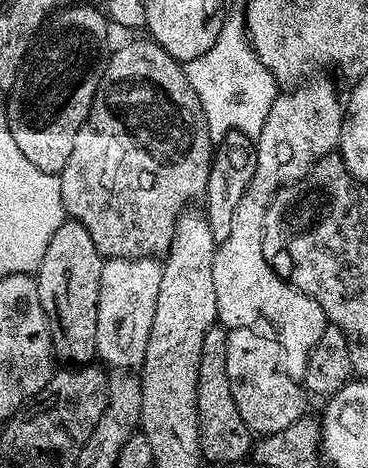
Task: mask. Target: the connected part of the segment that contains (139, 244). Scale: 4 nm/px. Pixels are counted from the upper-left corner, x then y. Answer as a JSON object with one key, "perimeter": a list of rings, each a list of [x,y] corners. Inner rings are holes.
{"perimeter":[[[153,39],[146,41],[130,41],[113,50],[109,61],[106,62],[106,70],[100,79],[100,87],[92,99],[92,107],[88,111],[88,119],[80,127],[76,135],[76,144],[72,146],[72,152],[68,155],[68,163],[64,163],[64,171],[60,175],[60,195],[62,205],[66,209],[67,218],[79,221],[79,223],[92,235],[92,241],[96,243],[96,251],[104,259],[112,257],[158,257],[170,252],[170,244],[174,239],[174,232],[178,226],[178,219],[191,203],[203,196],[206,192],[206,184],[210,178],[212,164],[212,142],[208,123],[204,115],[204,107],[192,91],[192,83],[188,83],[186,70],[173,57],[168,55],[157,45]]]}

